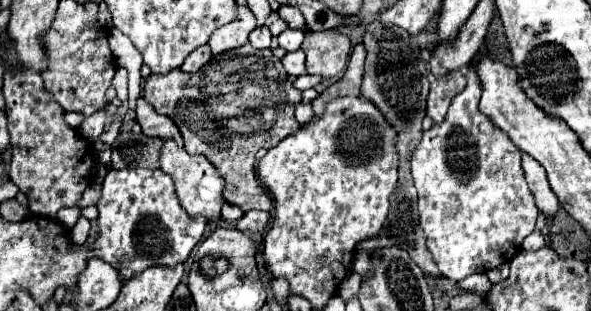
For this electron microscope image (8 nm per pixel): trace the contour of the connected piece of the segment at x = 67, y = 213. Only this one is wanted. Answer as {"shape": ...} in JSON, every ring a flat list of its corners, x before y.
{"shape":[[72,206,72,208,62,208,56,218,60,222,64,222,64,226,74,226,76,220,78,220,78,216,80,216,80,208,78,206]]}

